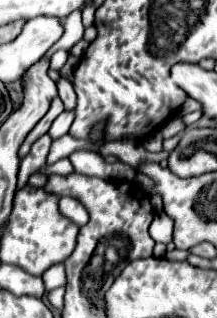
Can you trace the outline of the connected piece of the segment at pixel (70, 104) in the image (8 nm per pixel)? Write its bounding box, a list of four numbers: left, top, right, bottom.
[57,77,77,111]

